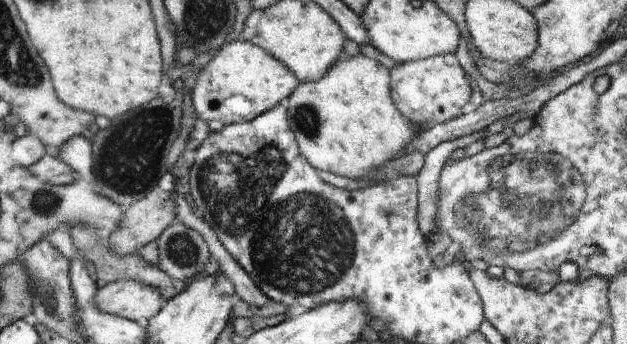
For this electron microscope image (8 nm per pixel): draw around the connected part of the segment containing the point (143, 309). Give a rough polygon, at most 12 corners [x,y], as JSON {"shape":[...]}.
{"shape":[[138,280],[100,285],[98,310],[150,320],[165,304]]}

